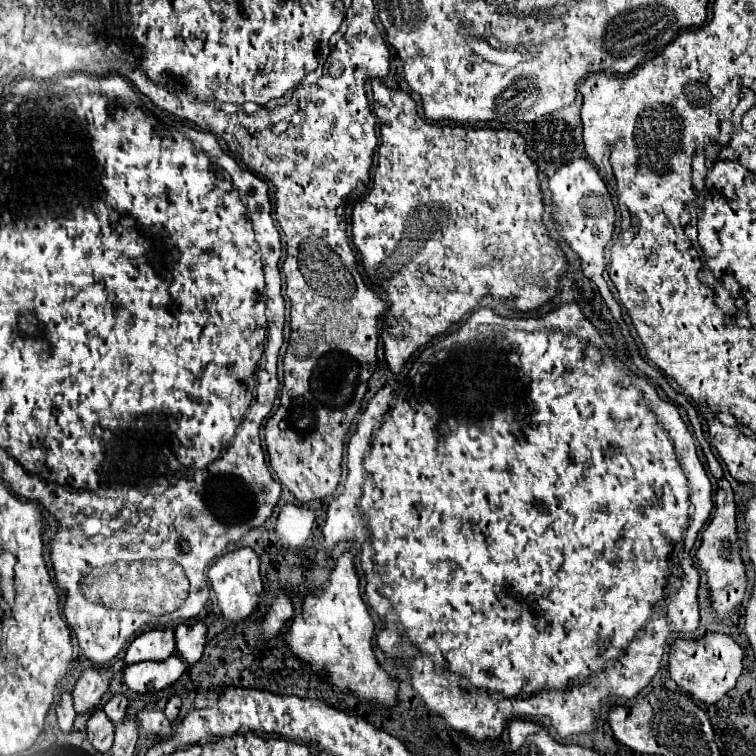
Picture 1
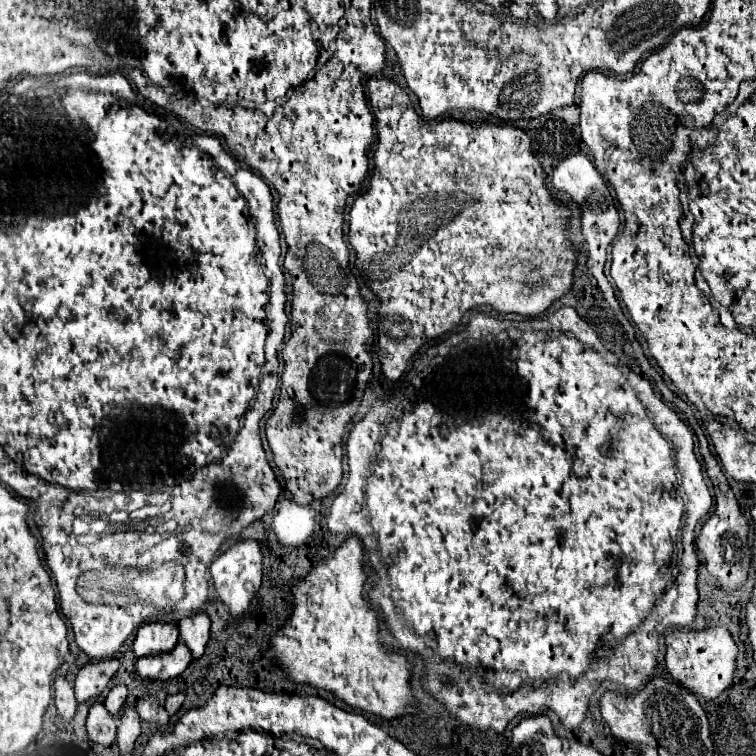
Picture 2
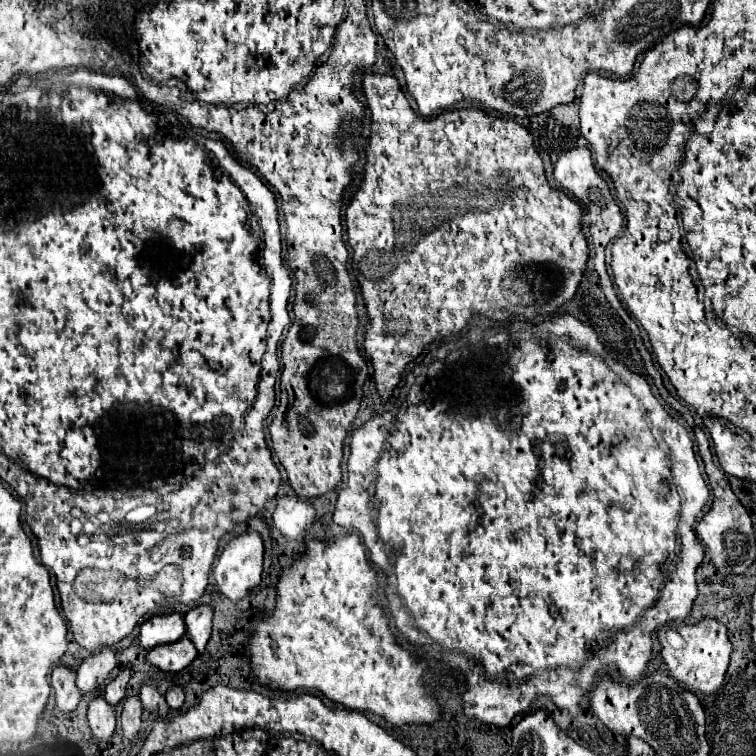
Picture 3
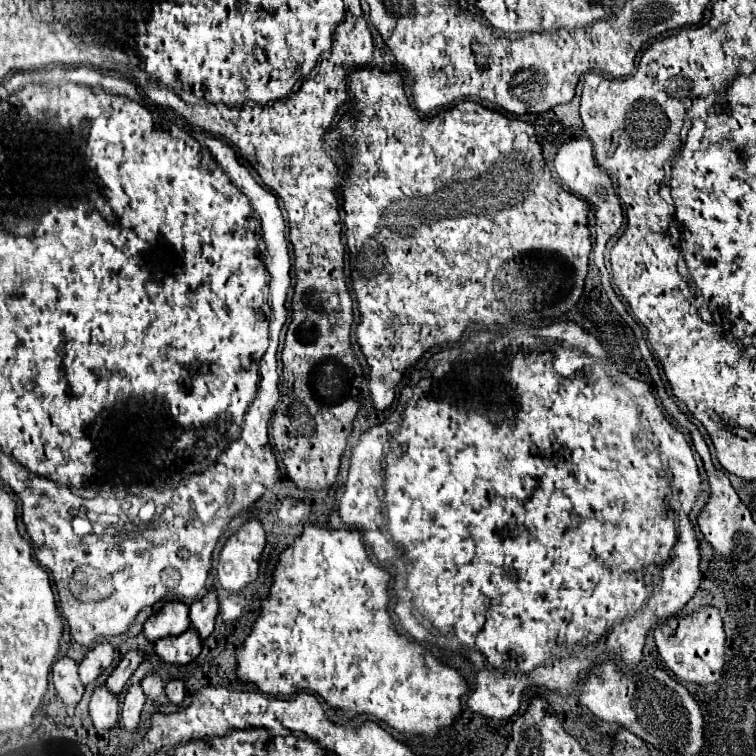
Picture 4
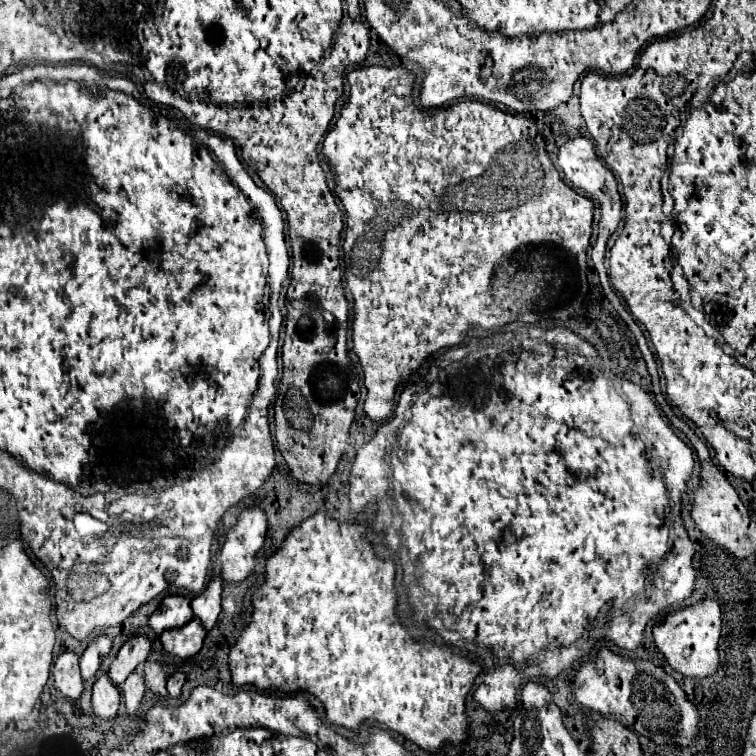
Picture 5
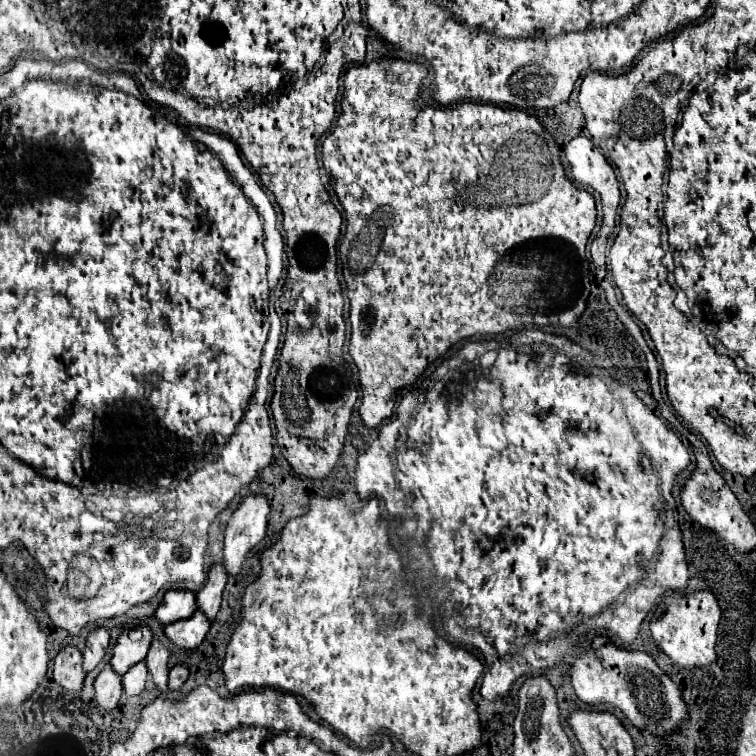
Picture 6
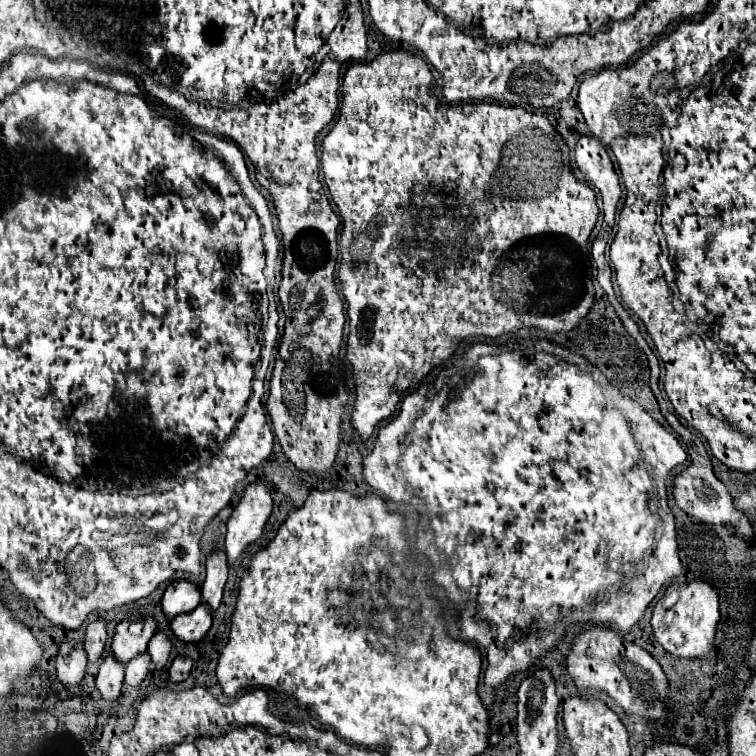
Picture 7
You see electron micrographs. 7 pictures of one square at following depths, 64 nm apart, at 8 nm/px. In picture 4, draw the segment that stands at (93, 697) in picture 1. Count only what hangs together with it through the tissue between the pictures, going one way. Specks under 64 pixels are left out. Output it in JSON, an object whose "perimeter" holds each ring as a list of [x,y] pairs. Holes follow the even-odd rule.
{"perimeter":[[[102,642],[102,644],[98,644],[96,648],[92,648],[92,650],[84,656],[84,660],[80,662],[80,666],[78,666],[80,682],[82,682],[84,686],[94,684],[94,682],[102,676],[102,672],[112,664],[112,660],[114,660],[114,648],[112,648],[112,644]]]}

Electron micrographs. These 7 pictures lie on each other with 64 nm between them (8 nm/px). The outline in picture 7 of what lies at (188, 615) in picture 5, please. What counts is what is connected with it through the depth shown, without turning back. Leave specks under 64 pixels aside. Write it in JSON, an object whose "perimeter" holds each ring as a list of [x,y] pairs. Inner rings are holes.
{"perimeter":[[[180,580],[166,588],[162,598],[162,612],[166,618],[174,618],[184,612],[192,612],[200,604],[200,588],[192,582]]]}

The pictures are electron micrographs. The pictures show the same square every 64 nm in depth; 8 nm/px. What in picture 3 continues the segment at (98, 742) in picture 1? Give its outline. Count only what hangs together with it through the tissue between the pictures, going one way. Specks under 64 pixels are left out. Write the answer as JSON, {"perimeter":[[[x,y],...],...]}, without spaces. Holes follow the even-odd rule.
{"perimeter":[[[94,698],[88,706],[88,724],[98,740],[110,740],[116,730],[116,712],[104,698]]]}

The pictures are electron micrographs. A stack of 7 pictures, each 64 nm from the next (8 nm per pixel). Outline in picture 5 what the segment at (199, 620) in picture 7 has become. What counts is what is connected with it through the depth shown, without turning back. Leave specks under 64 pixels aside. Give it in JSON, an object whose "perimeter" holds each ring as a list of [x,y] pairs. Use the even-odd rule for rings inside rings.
{"perimeter":[[[192,620],[182,628],[164,632],[160,636],[160,644],[166,654],[188,660],[200,652],[204,636],[206,636],[206,630],[202,628],[202,624],[198,620]]]}

